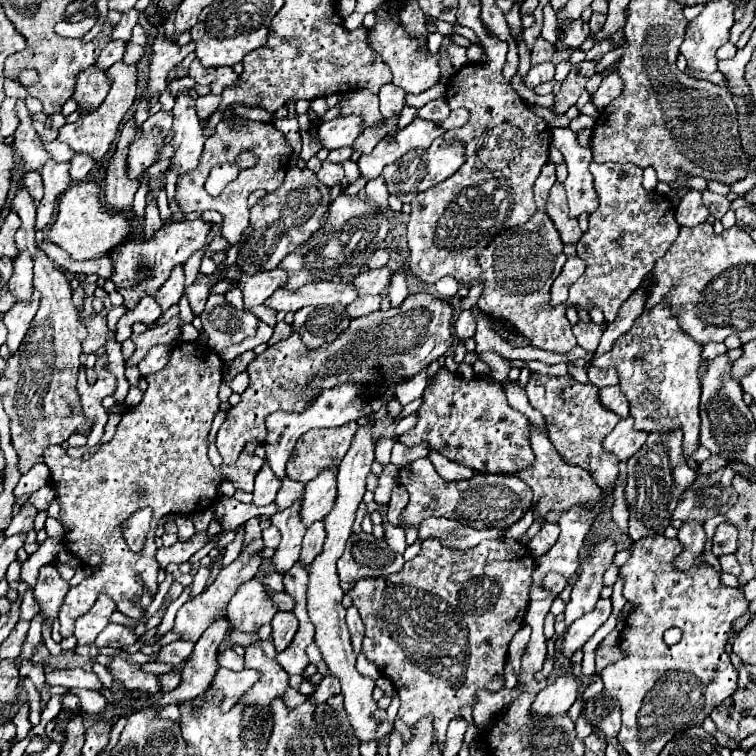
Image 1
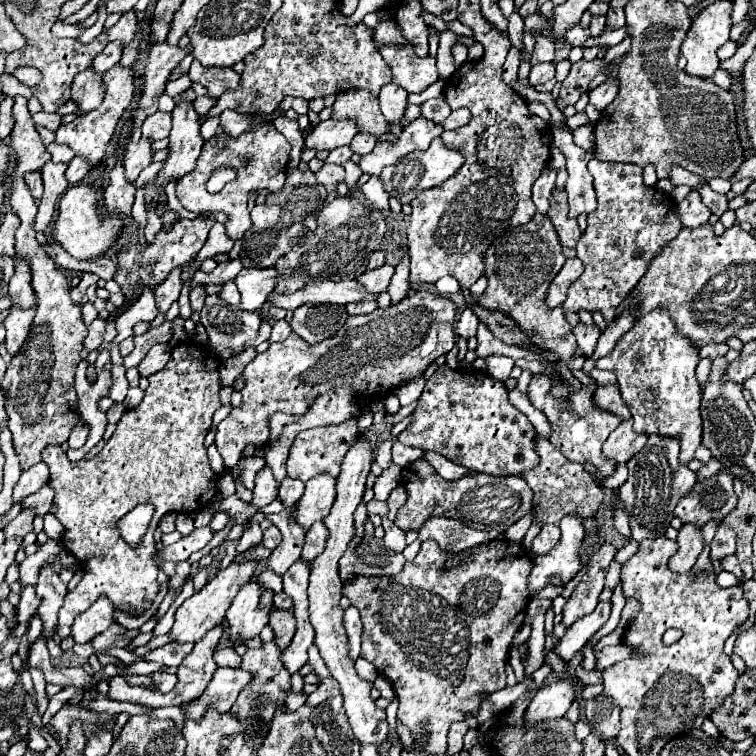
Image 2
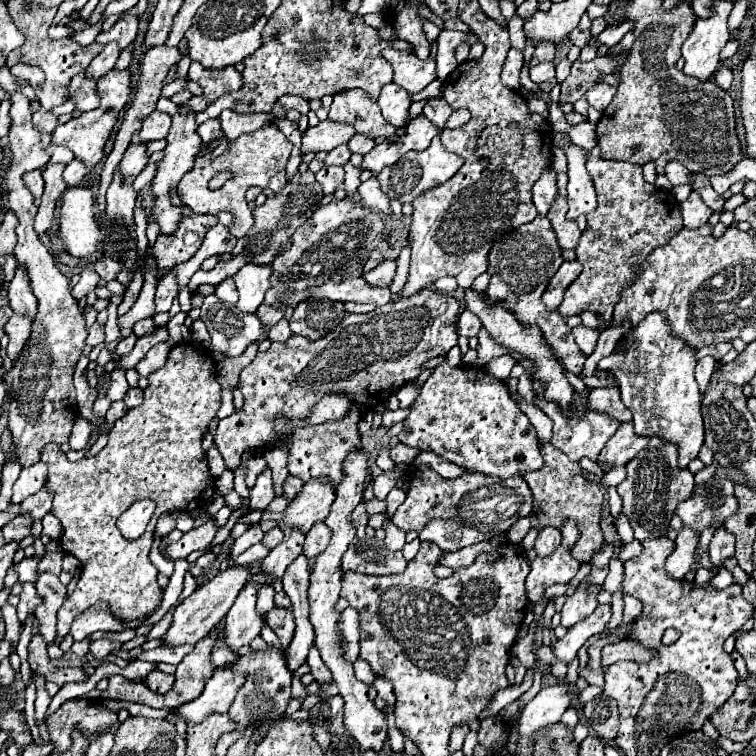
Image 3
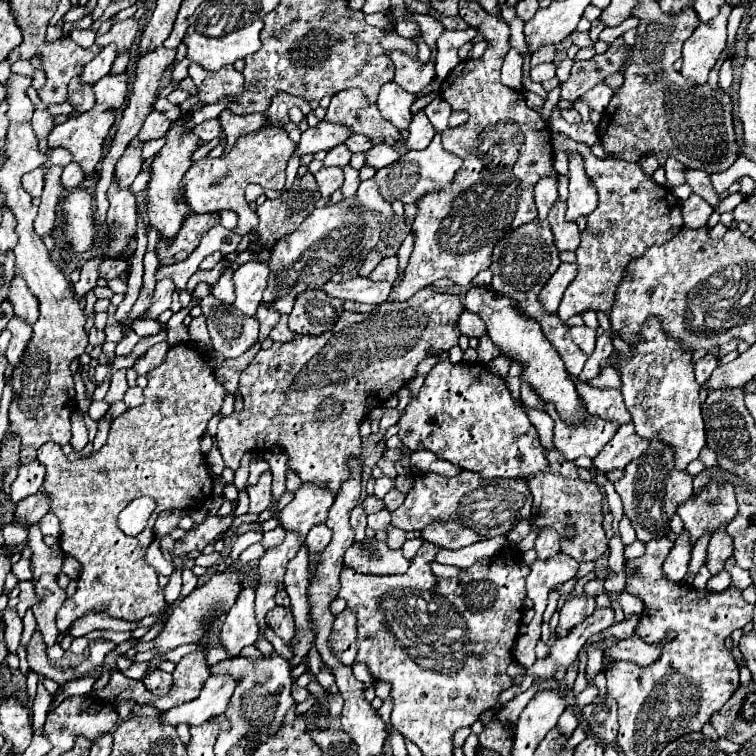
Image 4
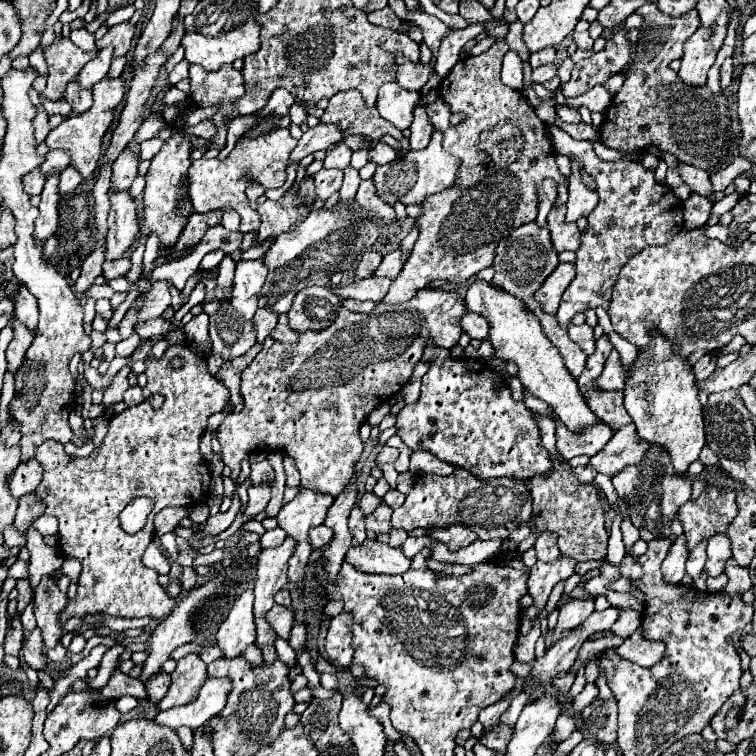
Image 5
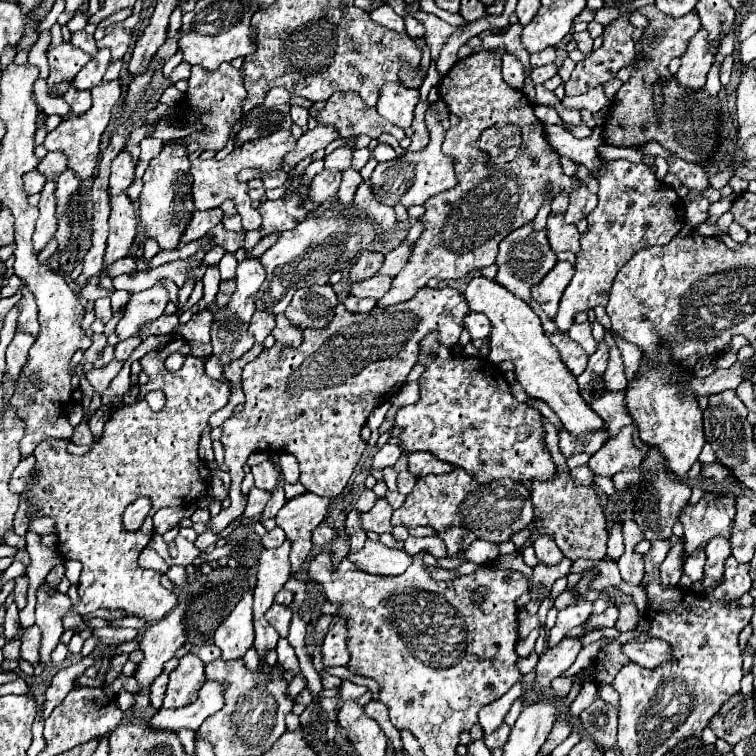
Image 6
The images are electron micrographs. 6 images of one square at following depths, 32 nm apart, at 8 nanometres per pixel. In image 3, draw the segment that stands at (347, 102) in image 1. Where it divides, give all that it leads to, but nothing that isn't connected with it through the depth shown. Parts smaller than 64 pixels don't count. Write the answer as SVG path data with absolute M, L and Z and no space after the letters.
M348 90L336 94L328 118L352 124L358 132L372 138L396 136L396 128L384 120L376 100L372 100L364 90Z

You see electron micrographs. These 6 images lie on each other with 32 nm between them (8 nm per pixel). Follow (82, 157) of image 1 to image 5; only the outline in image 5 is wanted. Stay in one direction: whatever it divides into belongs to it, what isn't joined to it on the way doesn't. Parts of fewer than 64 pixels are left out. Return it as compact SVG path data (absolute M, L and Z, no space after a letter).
M72 164L66 166L66 168L62 170L62 174L60 174L60 196L66 198L68 194L72 194L80 182L82 182L80 172L78 172Z

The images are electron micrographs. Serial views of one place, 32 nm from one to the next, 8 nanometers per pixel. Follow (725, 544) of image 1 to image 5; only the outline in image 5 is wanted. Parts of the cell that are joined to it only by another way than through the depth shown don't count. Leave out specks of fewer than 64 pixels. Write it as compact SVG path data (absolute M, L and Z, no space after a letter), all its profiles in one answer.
M716 534L708 540L708 560L706 570L710 576L720 576L724 572L726 560L732 556L730 538L726 534Z

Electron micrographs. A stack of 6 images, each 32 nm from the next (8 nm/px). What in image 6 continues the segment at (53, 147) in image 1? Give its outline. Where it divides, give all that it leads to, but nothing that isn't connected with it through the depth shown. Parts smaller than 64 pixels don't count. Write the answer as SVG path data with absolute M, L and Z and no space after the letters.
M48 152L40 164L38 164L38 170L46 176L46 180L50 180L52 176L60 176L68 166L68 158L62 154L62 152Z

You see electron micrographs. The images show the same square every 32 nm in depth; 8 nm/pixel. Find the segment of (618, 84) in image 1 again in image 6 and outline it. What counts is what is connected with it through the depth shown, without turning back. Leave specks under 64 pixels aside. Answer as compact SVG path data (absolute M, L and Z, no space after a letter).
M596 86L596 88L588 90L586 94L580 94L580 96L566 96L566 98L562 100L562 106L566 106L566 108L576 108L576 110L586 108L586 110L590 110L592 114L600 112L600 110L602 110L604 106L608 106L608 104L610 104L610 100L606 98L602 86Z

